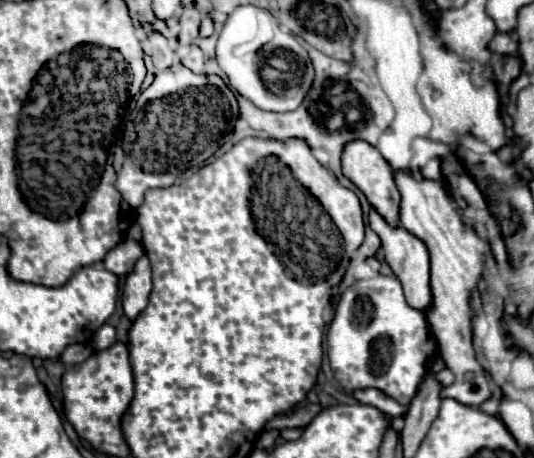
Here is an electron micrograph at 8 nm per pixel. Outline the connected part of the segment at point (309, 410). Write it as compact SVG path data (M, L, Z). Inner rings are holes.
M306 405L290 415L280 415L276 419L270 420L264 427L264 432L270 430L282 430L286 427L306 427L316 415L320 413L320 405Z

